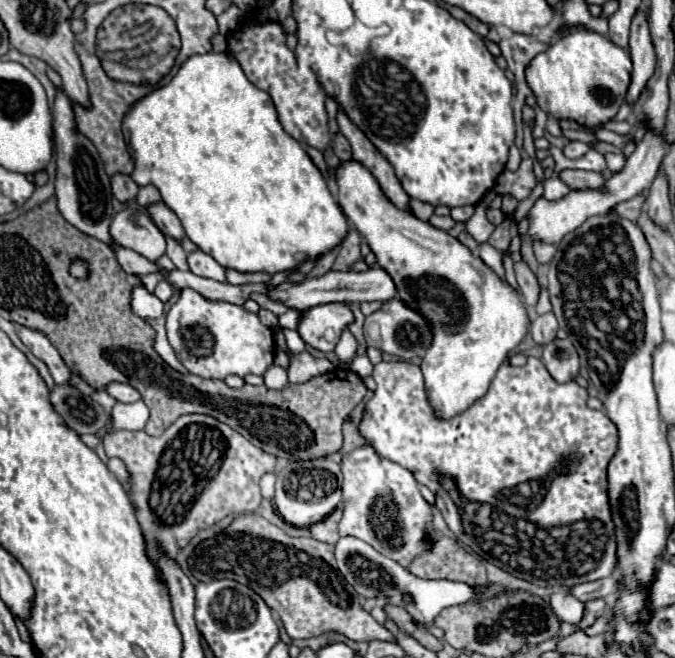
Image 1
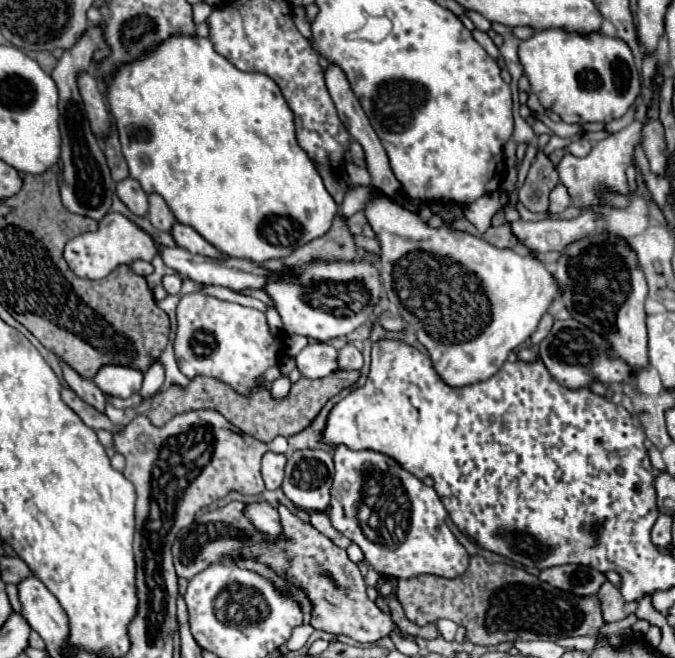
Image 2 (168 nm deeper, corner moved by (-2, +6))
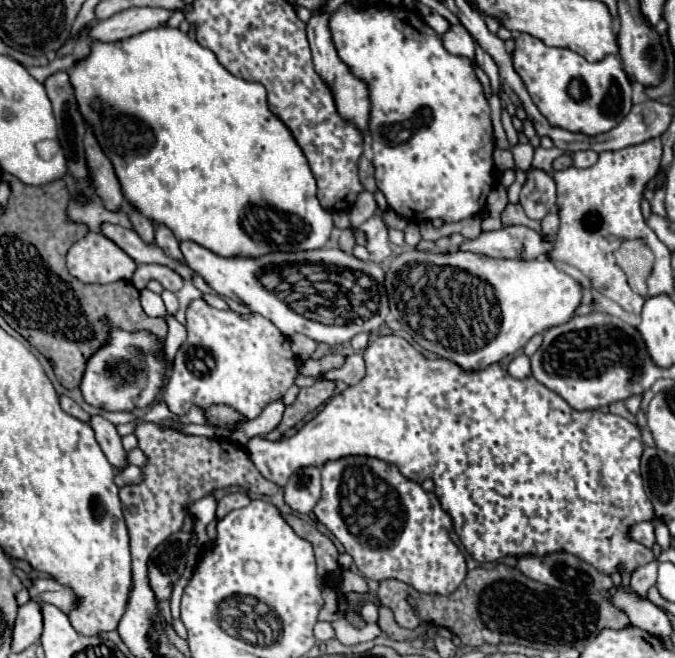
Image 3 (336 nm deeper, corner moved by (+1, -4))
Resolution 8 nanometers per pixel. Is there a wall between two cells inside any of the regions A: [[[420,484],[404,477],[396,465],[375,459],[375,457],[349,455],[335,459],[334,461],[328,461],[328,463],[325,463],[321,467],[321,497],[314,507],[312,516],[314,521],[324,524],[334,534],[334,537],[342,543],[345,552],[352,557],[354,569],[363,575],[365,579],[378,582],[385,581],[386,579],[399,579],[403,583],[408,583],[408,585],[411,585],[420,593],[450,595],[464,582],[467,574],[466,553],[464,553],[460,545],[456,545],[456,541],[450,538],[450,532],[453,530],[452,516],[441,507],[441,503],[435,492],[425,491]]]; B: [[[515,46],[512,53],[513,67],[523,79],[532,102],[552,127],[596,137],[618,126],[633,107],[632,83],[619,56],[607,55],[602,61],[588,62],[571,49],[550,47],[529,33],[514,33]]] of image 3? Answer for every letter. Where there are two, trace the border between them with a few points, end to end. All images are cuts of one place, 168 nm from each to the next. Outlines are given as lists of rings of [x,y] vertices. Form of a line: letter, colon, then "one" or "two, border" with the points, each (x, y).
A: one
B: one

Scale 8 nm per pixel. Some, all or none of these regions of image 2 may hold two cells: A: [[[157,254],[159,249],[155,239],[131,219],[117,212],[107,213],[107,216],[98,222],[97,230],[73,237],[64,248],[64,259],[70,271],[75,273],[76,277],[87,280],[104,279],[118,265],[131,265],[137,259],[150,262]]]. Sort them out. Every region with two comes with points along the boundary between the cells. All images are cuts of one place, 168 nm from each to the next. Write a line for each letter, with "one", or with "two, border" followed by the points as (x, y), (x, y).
A: one

